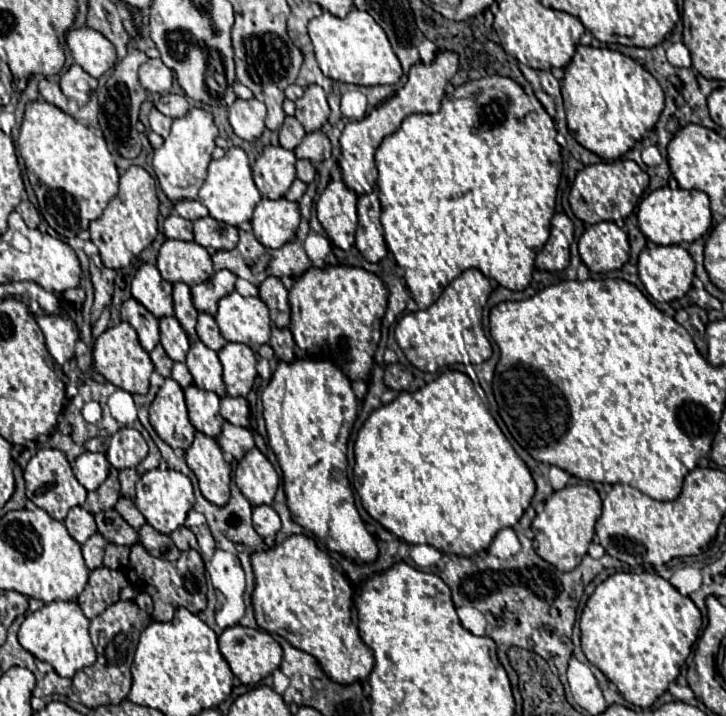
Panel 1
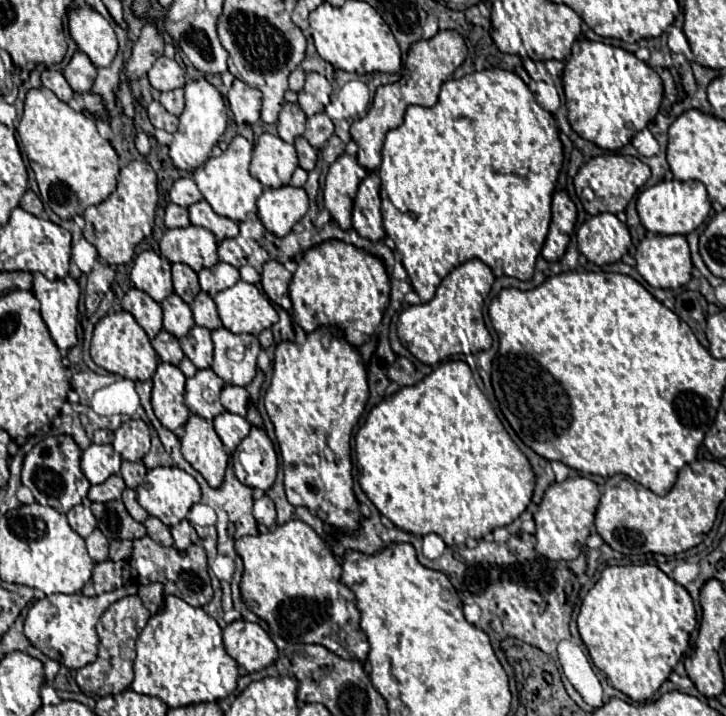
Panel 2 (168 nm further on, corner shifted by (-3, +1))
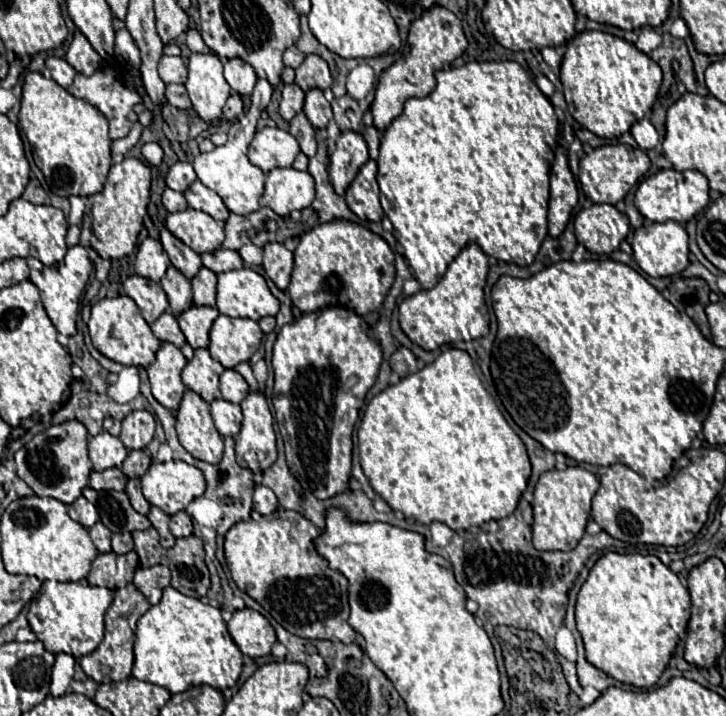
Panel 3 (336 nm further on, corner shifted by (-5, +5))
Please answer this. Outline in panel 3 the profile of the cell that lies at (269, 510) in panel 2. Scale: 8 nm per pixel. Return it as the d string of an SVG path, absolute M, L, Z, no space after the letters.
M255 485L255 493L253 493L253 507L261 513L261 515L269 515L277 509L277 497L275 493L265 487L265 485Z

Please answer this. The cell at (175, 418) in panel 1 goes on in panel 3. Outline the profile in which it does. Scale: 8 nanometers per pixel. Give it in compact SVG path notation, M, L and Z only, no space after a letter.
M161 343L155 361L147 367L153 397L171 411L179 407L185 393L185 385L181 381L185 363L187 359L179 351L179 347L175 347L173 343Z

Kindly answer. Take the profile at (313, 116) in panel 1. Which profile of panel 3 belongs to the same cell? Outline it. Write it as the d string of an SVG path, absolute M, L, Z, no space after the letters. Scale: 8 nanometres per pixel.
M305 55L305 61L295 69L295 81L297 85L301 85L303 91L307 91L309 87L329 89L333 83L329 65L319 55Z

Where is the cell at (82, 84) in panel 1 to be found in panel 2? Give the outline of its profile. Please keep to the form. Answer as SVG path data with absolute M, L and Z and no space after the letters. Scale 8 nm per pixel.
M77 51L73 55L73 59L69 61L69 65L65 67L63 75L75 93L87 93L87 91L91 91L91 87L97 79L97 67L89 61L89 57L85 53Z

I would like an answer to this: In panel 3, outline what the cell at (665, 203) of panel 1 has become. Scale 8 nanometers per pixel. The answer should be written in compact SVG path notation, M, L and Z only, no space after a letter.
M661 169L655 175L645 177L635 191L635 207L639 213L651 221L673 219L677 223L687 223L709 203L709 185L707 177L701 171L689 169L685 173L675 169Z

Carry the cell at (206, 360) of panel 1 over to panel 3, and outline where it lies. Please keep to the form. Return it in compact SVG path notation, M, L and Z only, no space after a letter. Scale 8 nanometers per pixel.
M191 303L185 311L181 311L177 315L181 331L193 349L209 347L209 329L211 329L213 321L217 319L217 315L219 315L219 311L215 307L195 305L195 303Z

